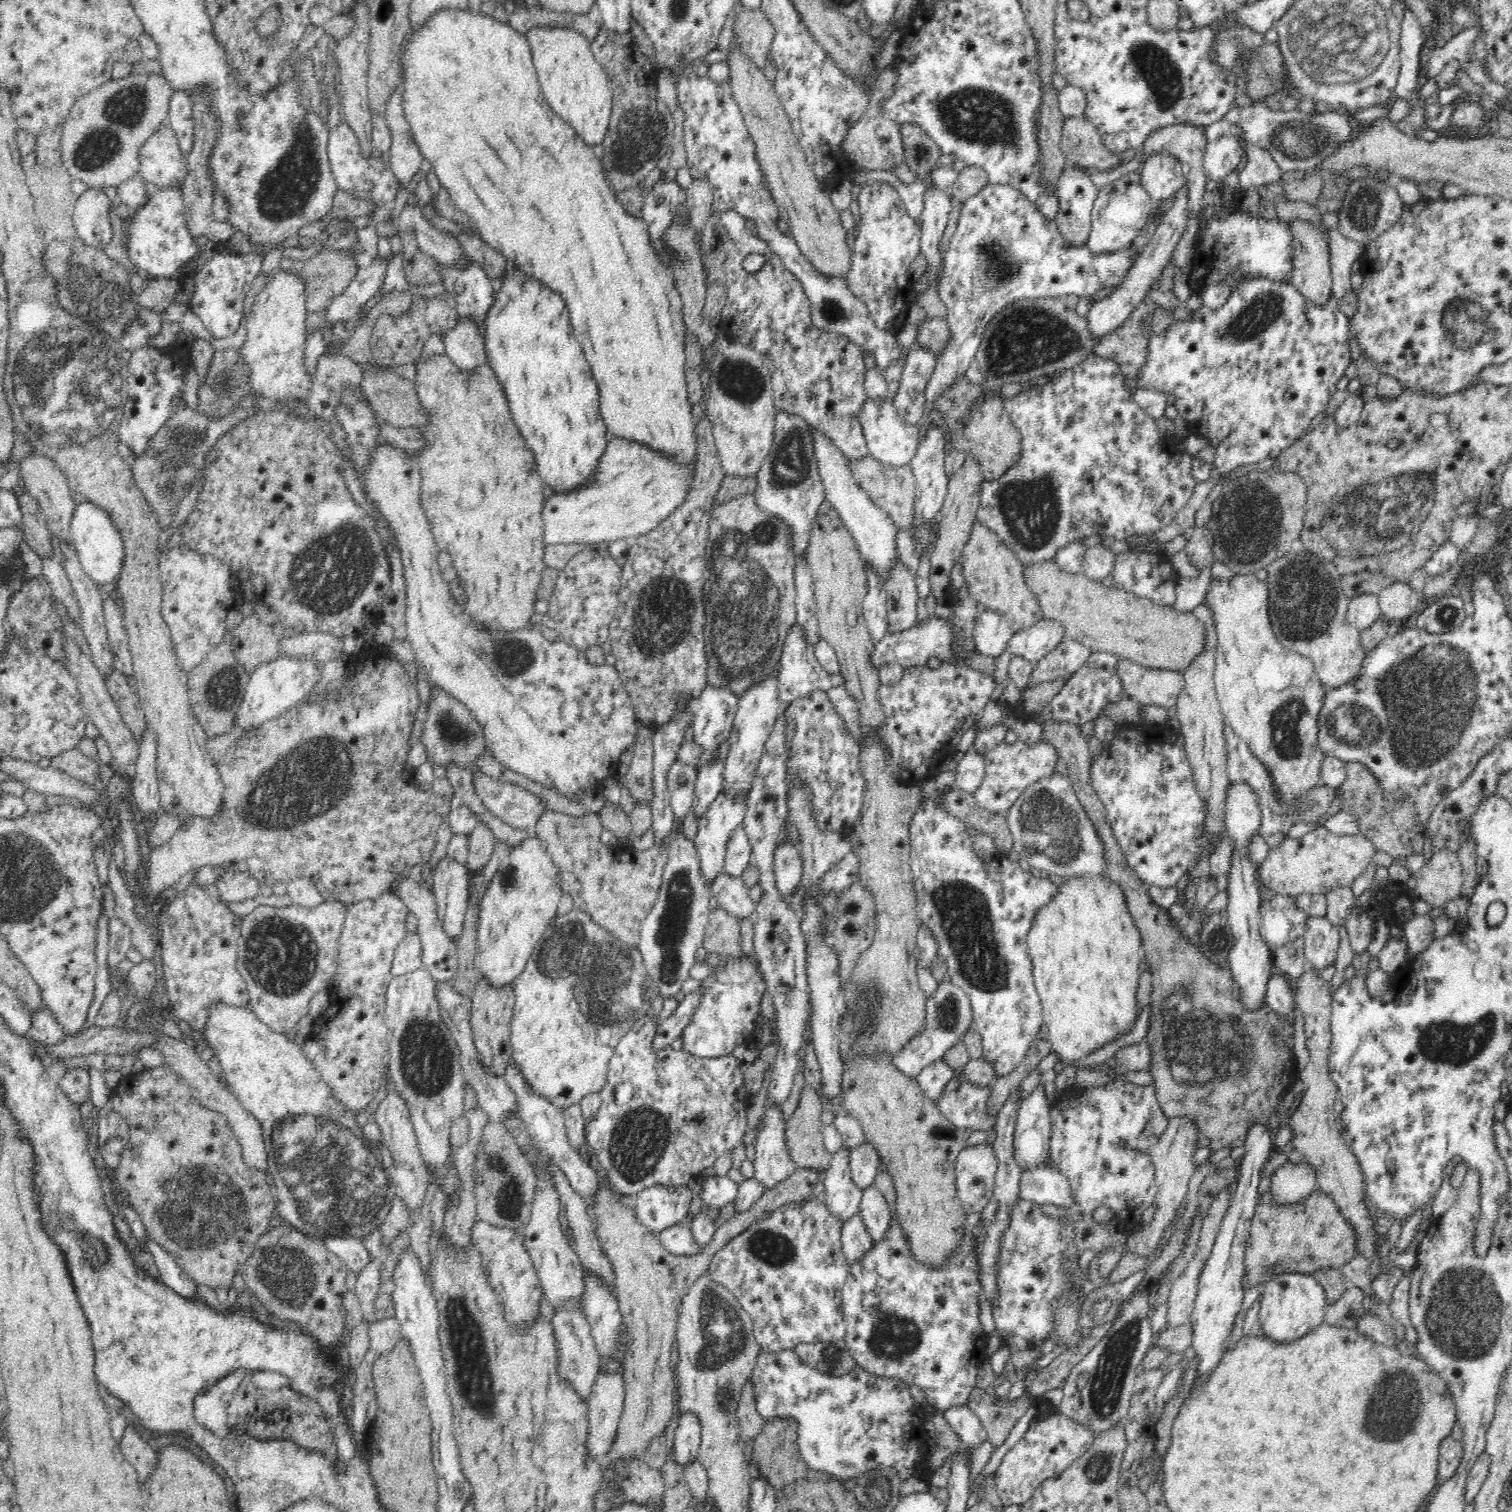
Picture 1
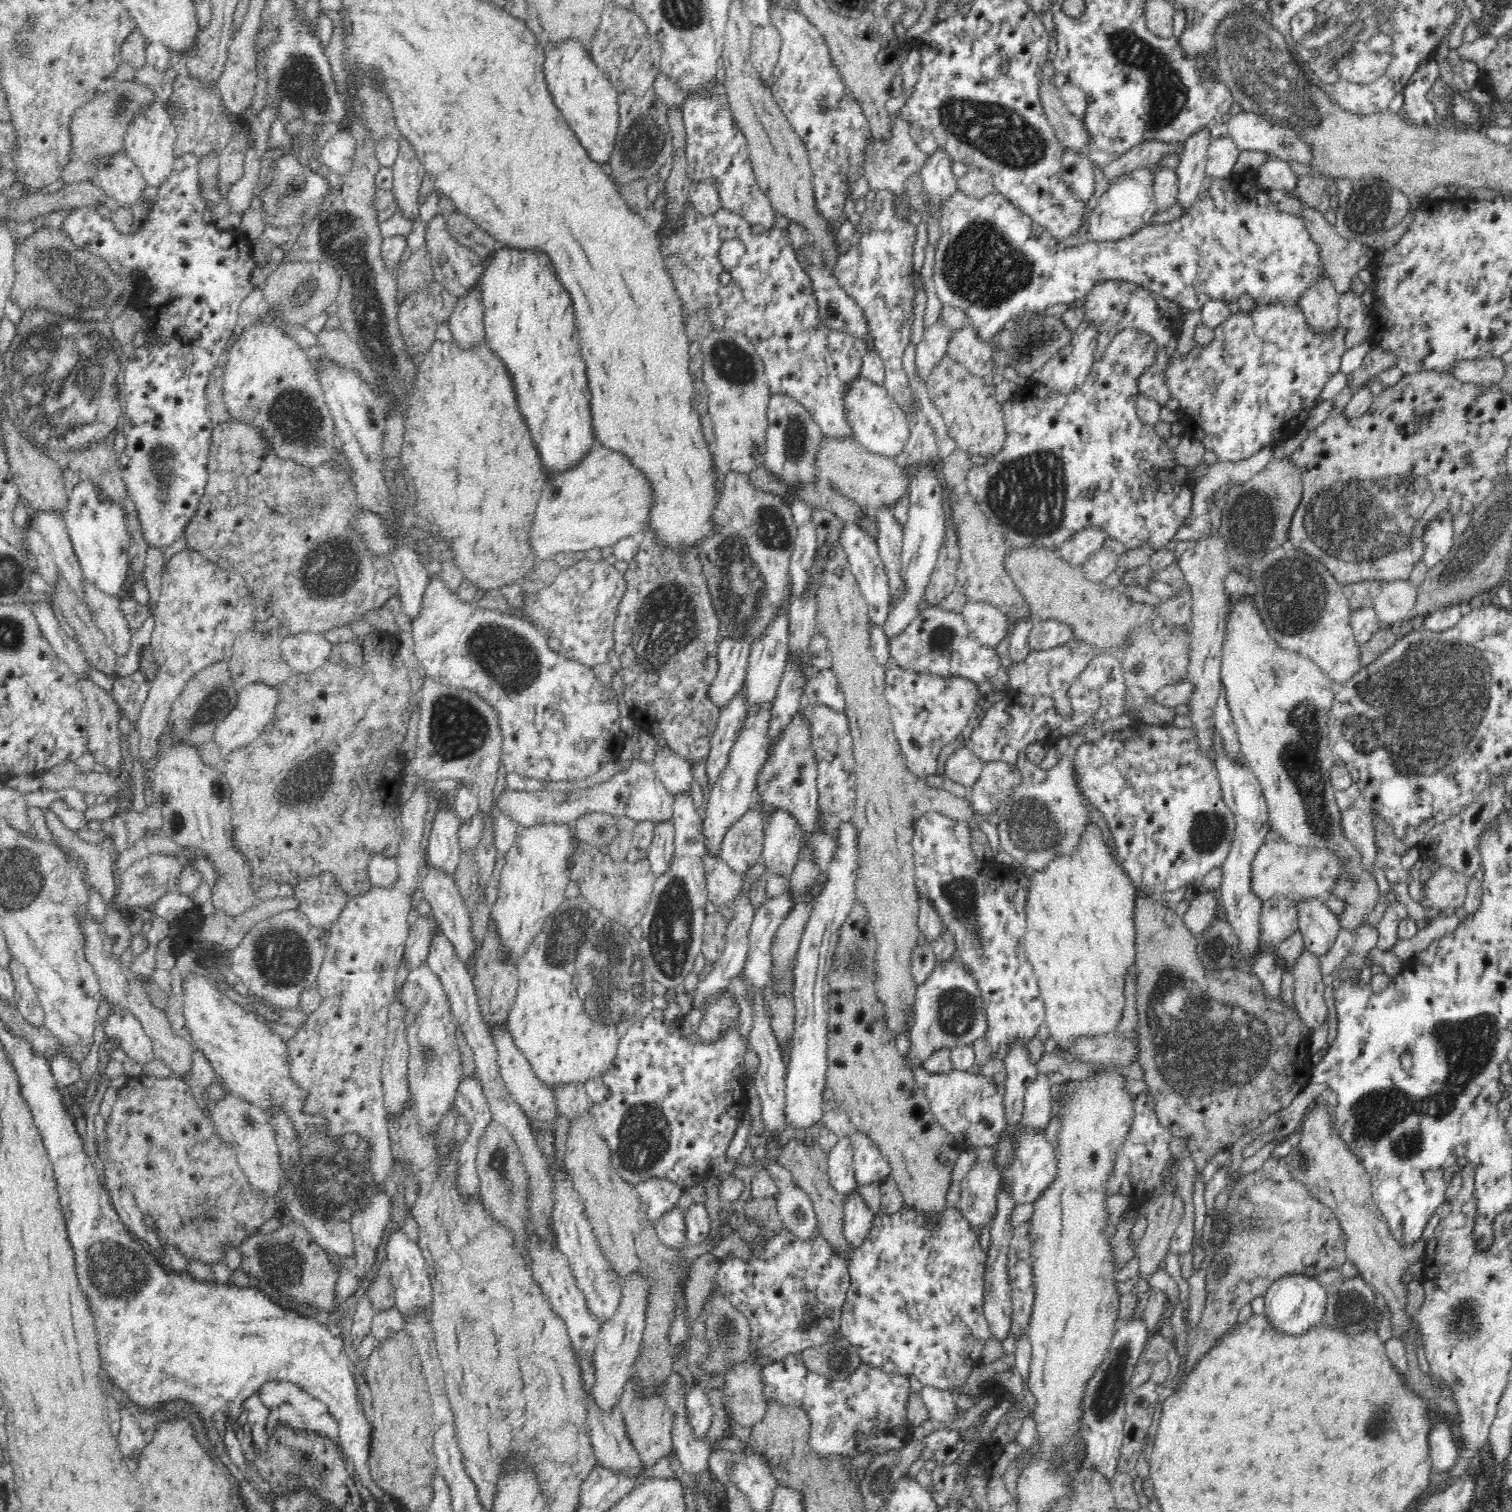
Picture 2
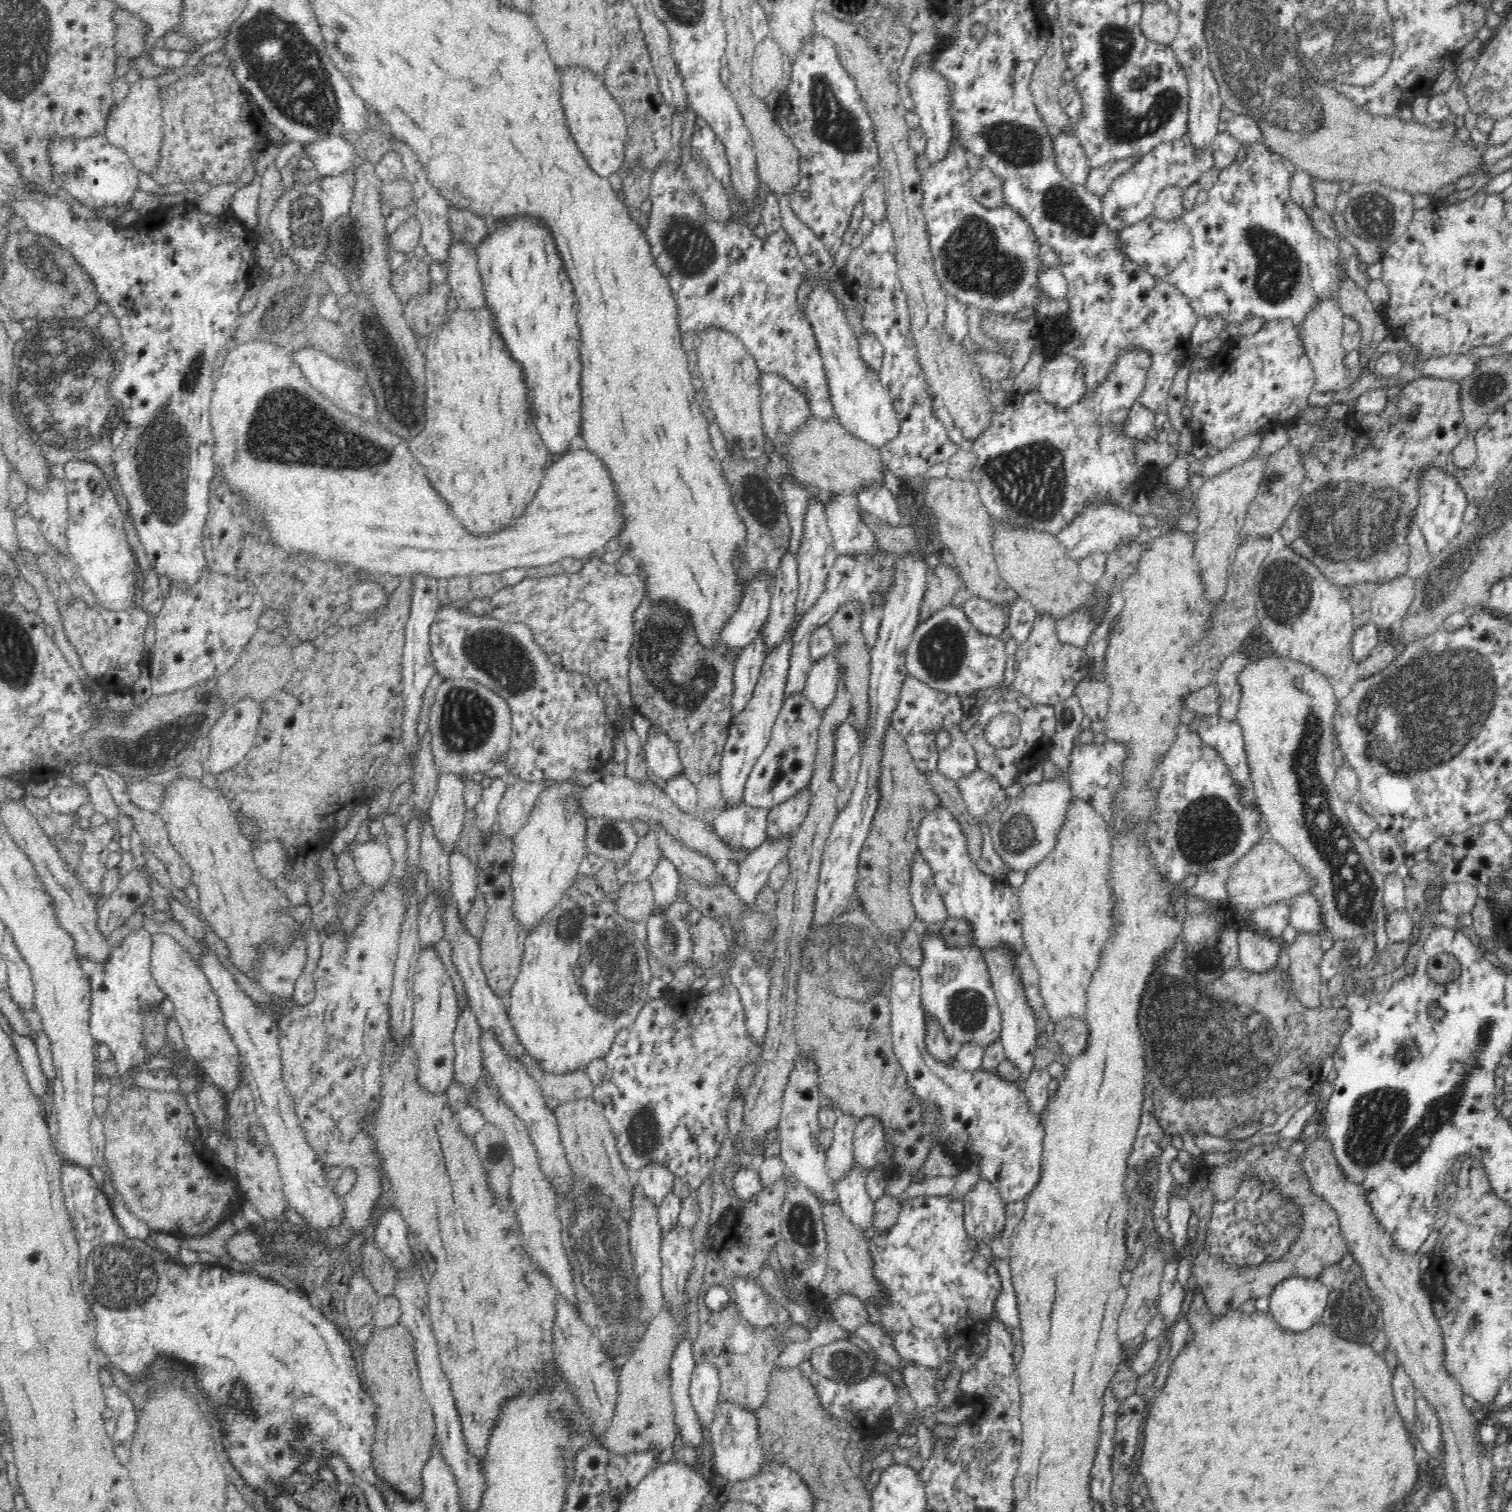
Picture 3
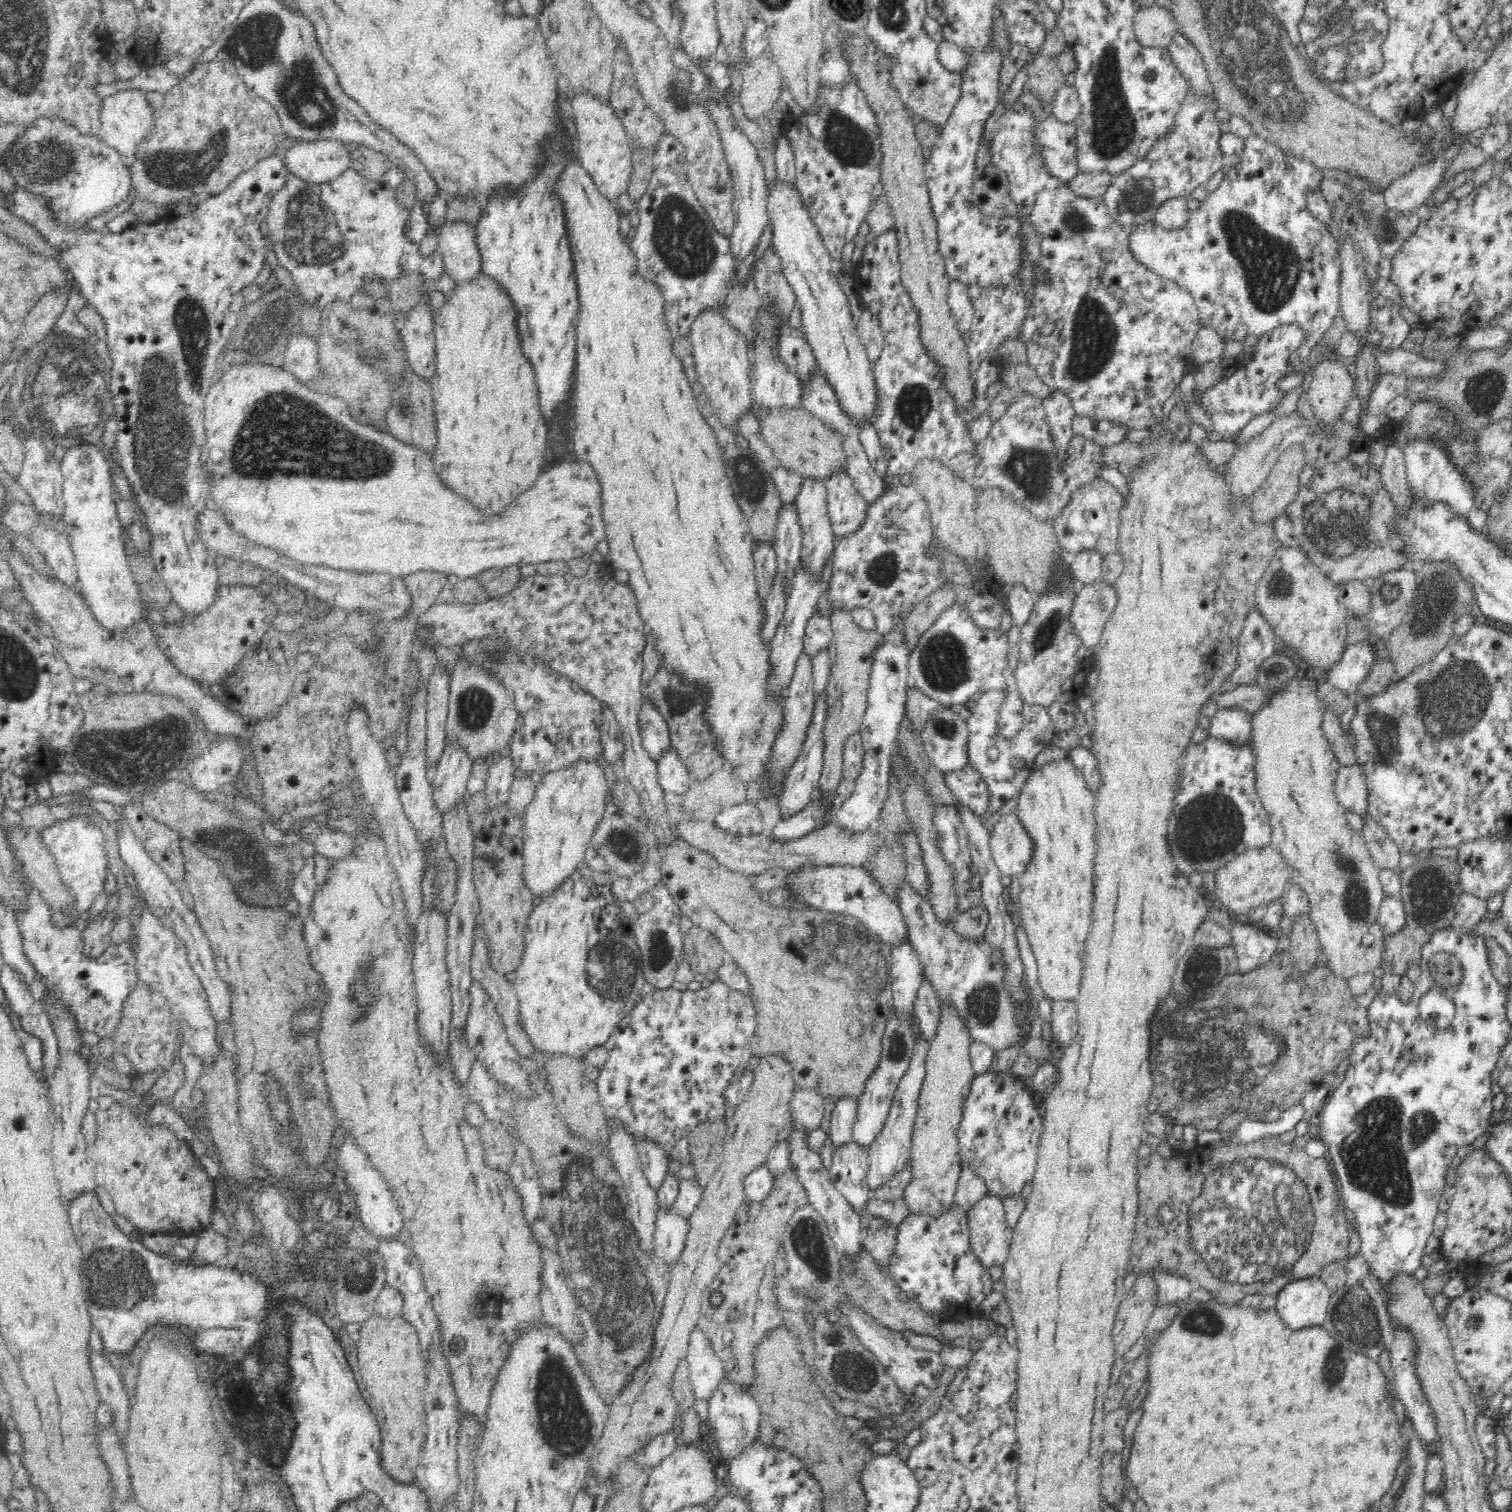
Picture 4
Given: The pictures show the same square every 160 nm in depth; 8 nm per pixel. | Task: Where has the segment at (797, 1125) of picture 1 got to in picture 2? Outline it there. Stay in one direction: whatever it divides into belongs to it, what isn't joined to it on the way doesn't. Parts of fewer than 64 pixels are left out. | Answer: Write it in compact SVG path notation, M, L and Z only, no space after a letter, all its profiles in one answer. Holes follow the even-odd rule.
M805 1137L802 1140L793 1139L788 1140L782 1146L782 1152L777 1158L777 1163L790 1170L793 1181L810 1197L817 1217L819 1233L836 1252L845 1256L846 1261L850 1259L856 1248L846 1241L846 1237L842 1233L845 1198L838 1194L836 1189L832 1188L832 1185L828 1182L827 1153L818 1146L816 1140L810 1137Z

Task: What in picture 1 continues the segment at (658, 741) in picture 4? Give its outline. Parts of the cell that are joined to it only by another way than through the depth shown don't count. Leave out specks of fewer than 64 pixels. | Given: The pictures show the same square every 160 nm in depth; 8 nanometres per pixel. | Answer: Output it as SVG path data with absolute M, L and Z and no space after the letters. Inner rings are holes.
M676 760L667 772L667 791L674 811L674 824L682 821L692 809L697 771L687 763Z

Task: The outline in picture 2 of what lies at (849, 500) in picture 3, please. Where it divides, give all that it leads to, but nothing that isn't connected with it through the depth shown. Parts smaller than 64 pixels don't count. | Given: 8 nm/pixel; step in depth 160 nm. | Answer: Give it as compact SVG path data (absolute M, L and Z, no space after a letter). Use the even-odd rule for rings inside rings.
M846 523L844 530L840 533L840 542L845 550L850 569L856 577L860 591L868 603L870 622L882 627L891 609L891 597L888 573L886 573L886 565L880 558L877 541L874 540L872 535L868 535L862 528L859 528L857 524Z

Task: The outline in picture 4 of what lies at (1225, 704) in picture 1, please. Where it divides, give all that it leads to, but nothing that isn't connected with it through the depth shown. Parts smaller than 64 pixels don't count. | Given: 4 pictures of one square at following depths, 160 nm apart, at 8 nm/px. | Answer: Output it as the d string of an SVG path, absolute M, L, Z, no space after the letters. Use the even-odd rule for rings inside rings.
M1310 673L1304 678L1304 686L1288 686L1288 688L1284 686L1283 689L1272 692L1270 698L1264 702L1262 710L1252 713L1250 747L1252 747L1252 753L1254 753L1255 789L1260 797L1260 801L1262 801L1263 807L1268 813L1269 825L1271 826L1270 845L1281 852L1285 862L1287 862L1289 868L1291 868L1291 877L1294 884L1298 885L1307 894L1310 907L1309 917L1318 932L1321 950L1325 954L1325 967L1331 969L1336 976L1348 980L1353 976L1373 972L1376 968L1381 967L1380 961L1382 961L1382 952L1385 950L1385 940L1382 928L1377 921L1377 914L1385 894L1379 877L1380 869L1370 856L1368 846L1362 839L1362 835L1349 827L1346 818L1346 810L1340 806L1334 793L1334 788L1332 788L1332 784L1334 784L1334 776L1332 776L1332 774L1338 771L1340 765L1338 761L1336 761L1336 758L1334 758L1334 751L1332 747L1330 747L1328 740L1324 737L1321 727L1323 714L1325 710L1328 709L1326 699L1322 701L1316 693L1317 685L1321 681L1321 675Z

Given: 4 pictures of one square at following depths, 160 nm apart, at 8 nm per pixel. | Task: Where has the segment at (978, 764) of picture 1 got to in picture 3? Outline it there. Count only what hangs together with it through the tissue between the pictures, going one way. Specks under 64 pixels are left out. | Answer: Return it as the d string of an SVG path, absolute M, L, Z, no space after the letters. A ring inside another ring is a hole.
M952 725L948 730L950 744L938 751L937 769L953 781L960 780L978 768L973 746L959 725Z

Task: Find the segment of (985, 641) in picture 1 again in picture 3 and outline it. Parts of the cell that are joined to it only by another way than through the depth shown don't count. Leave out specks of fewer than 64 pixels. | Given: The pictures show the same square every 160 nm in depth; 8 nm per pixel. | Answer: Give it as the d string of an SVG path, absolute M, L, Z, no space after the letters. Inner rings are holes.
M971 597L962 606L972 627L984 636L1000 636L1006 628L1007 609L980 597Z

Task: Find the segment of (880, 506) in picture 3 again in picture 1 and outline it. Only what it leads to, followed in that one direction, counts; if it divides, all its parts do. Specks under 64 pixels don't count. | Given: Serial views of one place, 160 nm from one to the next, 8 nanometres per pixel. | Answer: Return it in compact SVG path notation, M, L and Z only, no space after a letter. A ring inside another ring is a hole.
M896 559L884 589L887 593L888 630L902 632L916 622L916 603L919 601L915 575Z

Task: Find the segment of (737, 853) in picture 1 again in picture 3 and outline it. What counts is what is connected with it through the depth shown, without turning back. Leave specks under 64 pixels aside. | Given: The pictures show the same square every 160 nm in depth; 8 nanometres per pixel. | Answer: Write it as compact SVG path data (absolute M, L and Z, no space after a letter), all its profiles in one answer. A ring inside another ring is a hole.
M744 802L726 808L716 820L714 830L732 849L754 850L766 838L769 810L752 807Z

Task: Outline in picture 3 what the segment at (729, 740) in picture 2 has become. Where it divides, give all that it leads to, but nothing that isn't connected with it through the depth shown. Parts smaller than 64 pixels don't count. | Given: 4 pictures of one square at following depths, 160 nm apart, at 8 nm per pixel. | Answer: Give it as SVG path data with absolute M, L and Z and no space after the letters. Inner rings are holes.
M761 629L758 636L752 640L748 646L743 648L734 664L732 719L734 719L734 716L736 716L752 698L766 657L766 643L764 643L764 639L762 639Z

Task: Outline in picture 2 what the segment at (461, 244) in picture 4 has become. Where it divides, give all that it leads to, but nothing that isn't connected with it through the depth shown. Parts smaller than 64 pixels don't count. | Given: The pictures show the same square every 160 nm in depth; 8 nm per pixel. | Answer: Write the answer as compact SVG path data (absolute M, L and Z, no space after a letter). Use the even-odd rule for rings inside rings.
M479 287L471 288L459 297L449 317L449 330L458 347L468 350L485 340L483 312Z

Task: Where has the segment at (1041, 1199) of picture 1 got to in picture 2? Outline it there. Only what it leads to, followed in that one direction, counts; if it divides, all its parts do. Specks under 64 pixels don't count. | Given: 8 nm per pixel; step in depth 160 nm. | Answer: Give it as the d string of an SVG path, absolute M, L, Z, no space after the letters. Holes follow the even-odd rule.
M1022 1122L1015 1130L1015 1149L1011 1152L1011 1163L1005 1169L999 1169L1001 1178L1005 1184L1010 1184L1007 1188L1009 1195L1016 1203L1035 1202L1035 1200L1048 1188L1057 1171L1057 1162L1055 1159L1055 1148L1052 1143L1046 1139L1044 1130L1034 1131L1026 1129Z

